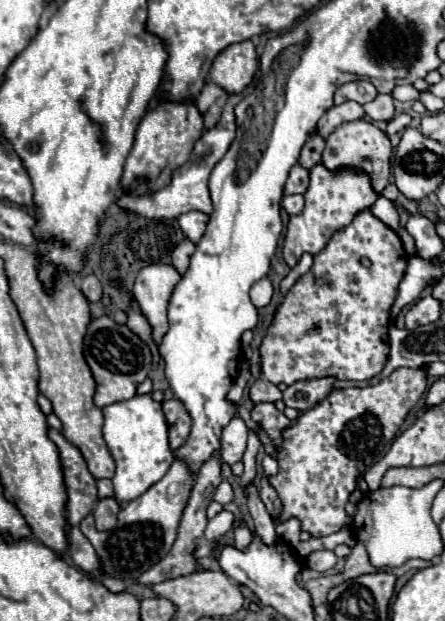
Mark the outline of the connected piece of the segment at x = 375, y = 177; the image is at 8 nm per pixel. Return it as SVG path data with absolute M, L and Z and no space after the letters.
M354 120L354 122L342 124L340 128L336 128L336 132L332 132L332 136L328 136L326 150L322 154L322 164L330 172L350 168L350 170L368 174L374 192L382 194L382 190L388 186L388 176L390 176L390 154L392 154L392 146L386 132L382 132L380 128L376 128L366 120Z

